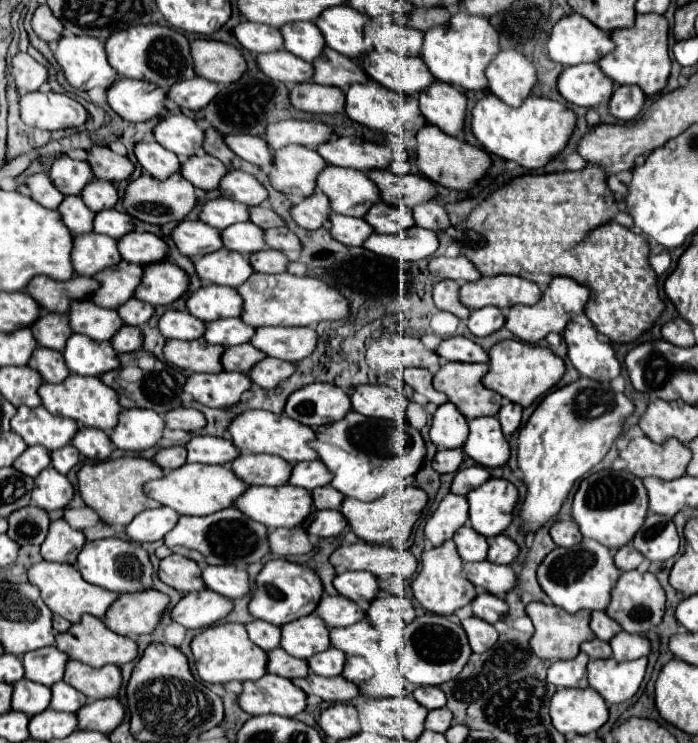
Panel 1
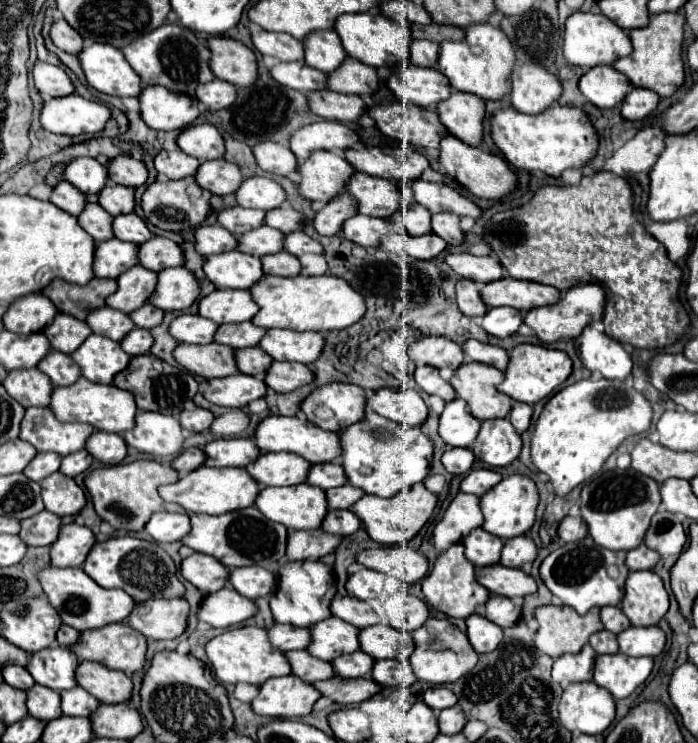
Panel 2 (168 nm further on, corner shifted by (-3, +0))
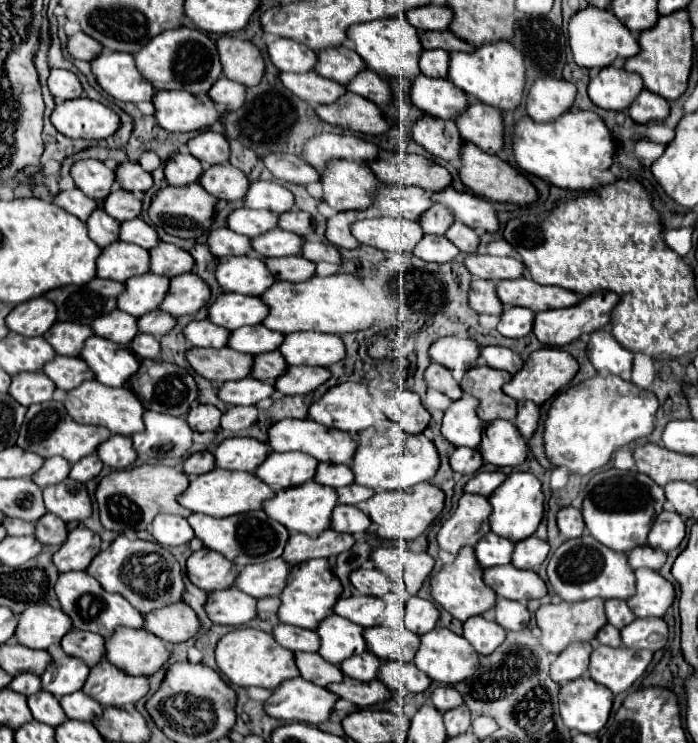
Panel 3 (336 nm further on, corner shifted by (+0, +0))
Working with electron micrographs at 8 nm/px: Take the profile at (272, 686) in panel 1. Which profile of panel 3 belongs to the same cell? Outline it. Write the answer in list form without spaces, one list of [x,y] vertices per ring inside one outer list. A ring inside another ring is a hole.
[[[303,677],[283,681],[263,703],[267,715],[283,721],[303,721],[317,725],[325,721],[339,697]]]

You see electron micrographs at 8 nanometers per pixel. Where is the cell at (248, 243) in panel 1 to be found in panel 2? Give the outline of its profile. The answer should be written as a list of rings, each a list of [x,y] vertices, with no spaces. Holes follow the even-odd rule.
[[[262,225],[254,231],[248,231],[238,237],[238,249],[242,253],[250,253],[254,257],[264,257],[270,253],[278,253],[284,249],[284,233],[276,231],[268,225]]]

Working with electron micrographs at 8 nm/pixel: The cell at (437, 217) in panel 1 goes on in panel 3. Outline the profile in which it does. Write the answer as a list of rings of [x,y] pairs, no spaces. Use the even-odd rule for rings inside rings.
[[[455,221],[455,223],[447,229],[445,237],[447,237],[459,251],[463,251],[463,253],[475,253],[477,245],[479,245],[479,235],[477,235],[471,227],[467,227],[467,225],[459,223],[459,221]]]

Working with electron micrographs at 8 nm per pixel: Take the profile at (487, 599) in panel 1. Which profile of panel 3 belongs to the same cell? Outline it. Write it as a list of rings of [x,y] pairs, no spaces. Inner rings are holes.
[[[497,599],[495,603],[495,621],[507,631],[521,631],[529,623],[529,611],[519,601]]]

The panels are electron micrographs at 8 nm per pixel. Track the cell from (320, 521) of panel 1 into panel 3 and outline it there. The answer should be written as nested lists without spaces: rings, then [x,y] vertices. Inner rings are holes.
[[[337,505],[331,515],[331,529],[339,533],[363,533],[371,525],[371,519],[353,505]]]

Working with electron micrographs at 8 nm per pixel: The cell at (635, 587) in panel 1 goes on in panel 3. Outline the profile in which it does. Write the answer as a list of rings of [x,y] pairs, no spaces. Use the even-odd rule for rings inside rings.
[[[639,569],[635,571],[635,577],[637,593],[631,599],[627,599],[627,605],[631,607],[635,617],[663,617],[675,599],[673,585],[667,579],[663,579],[657,571]]]

